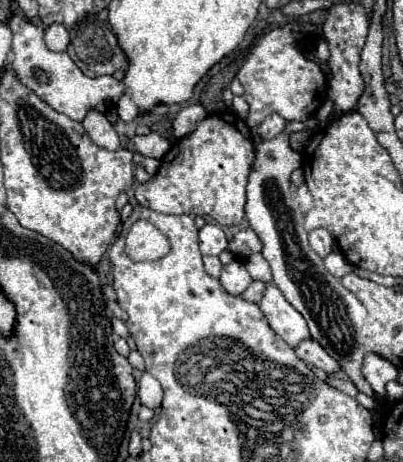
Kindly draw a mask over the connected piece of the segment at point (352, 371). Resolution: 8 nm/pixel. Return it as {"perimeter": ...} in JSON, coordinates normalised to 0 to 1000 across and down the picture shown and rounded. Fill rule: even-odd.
{"perimeter":[[[717,271],[717,279],[682,301],[633,310],[633,353],[613,396],[608,474],[653,526],[648,552],[672,574],[677,613],[697,626],[702,643],[752,682],[767,703],[772,734],[801,747],[801,755],[841,786],[846,803],[896,851],[921,859],[926,846],[896,807],[906,777],[896,712],[911,686],[911,669],[866,626],[851,621],[846,604],[816,595],[797,556],[767,535],[762,500],[752,496],[752,457],[722,418],[722,374],[747,361],[747,335],[727,327],[712,305],[717,284],[732,279],[732,271]]]}

